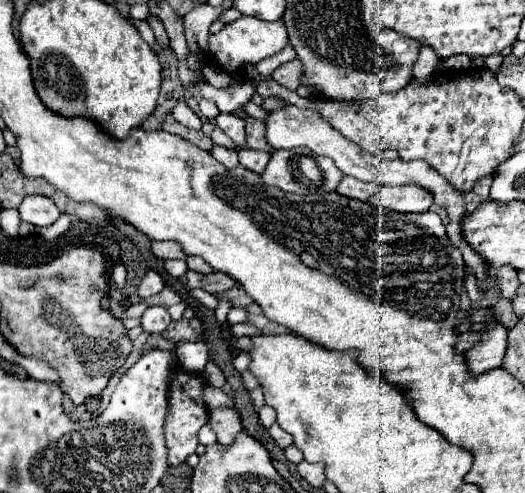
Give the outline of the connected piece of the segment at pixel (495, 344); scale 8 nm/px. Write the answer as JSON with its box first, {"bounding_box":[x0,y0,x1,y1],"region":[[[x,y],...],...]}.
{"bounding_box":[466,317,506,375],"region":[[[490,317],[488,327],[482,329],[482,339],[466,351],[466,365],[472,375],[488,373],[502,365],[506,353],[506,327],[500,323],[500,317]]]}

